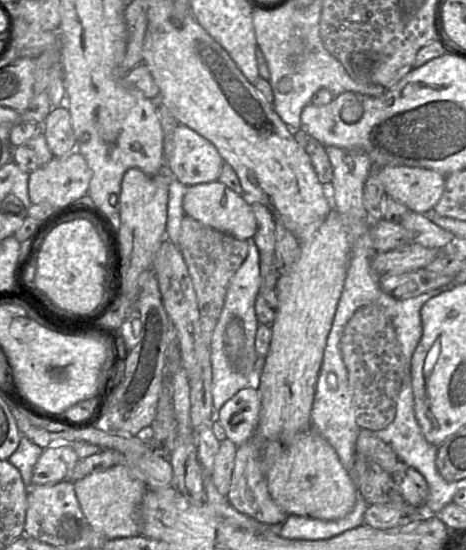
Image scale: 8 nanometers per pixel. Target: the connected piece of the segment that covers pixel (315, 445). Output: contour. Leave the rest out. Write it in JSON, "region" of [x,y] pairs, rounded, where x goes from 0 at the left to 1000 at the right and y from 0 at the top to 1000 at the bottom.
{"region":[[[672,778],[639,789],[620,807],[577,804],[564,836],[575,891],[618,936],[723,945],[760,924],[766,889],[751,864],[719,816]]]}

